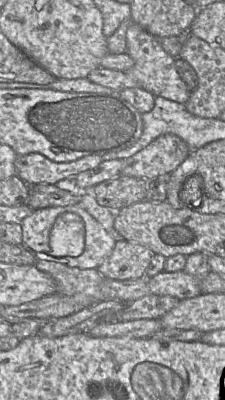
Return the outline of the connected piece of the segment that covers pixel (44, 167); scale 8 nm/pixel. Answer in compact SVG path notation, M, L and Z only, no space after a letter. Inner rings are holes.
M40 153L18 155L16 175L29 186L37 184L57 184L65 178L75 178L78 174L98 167L103 158L88 155L70 162L55 162Z

